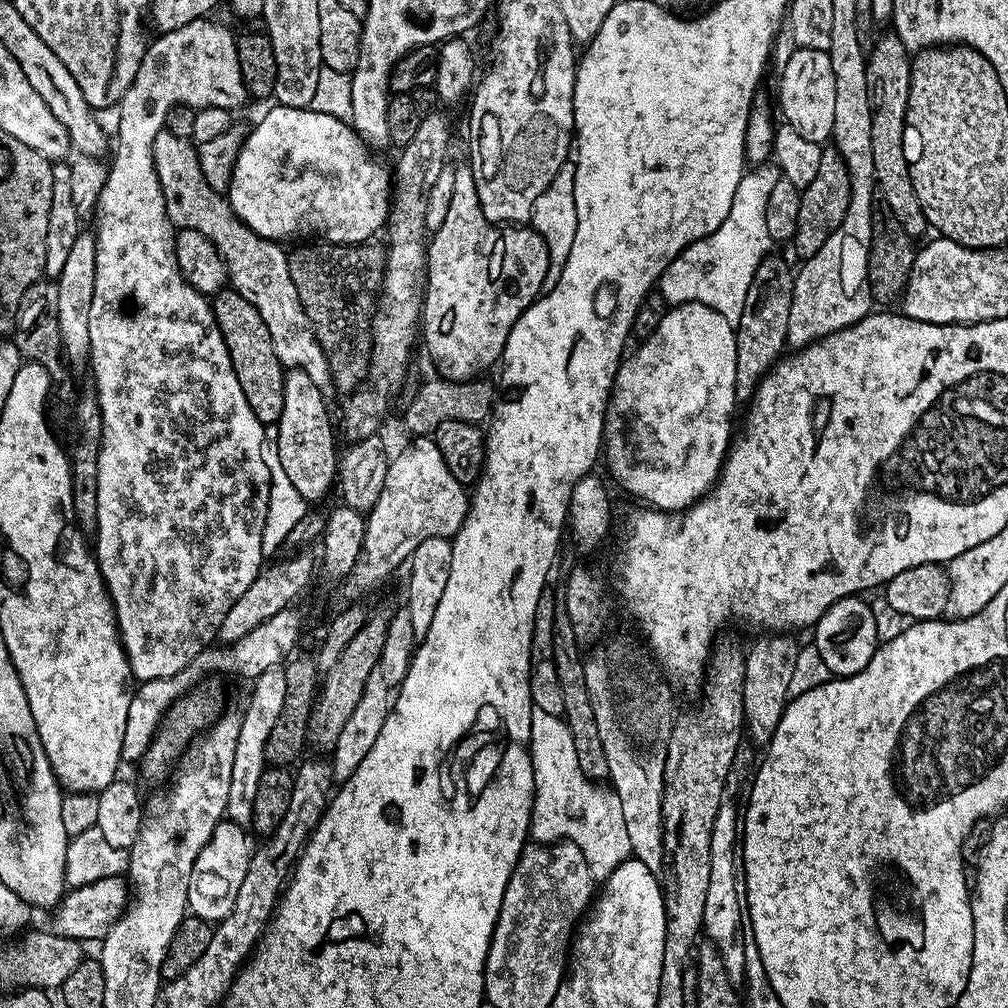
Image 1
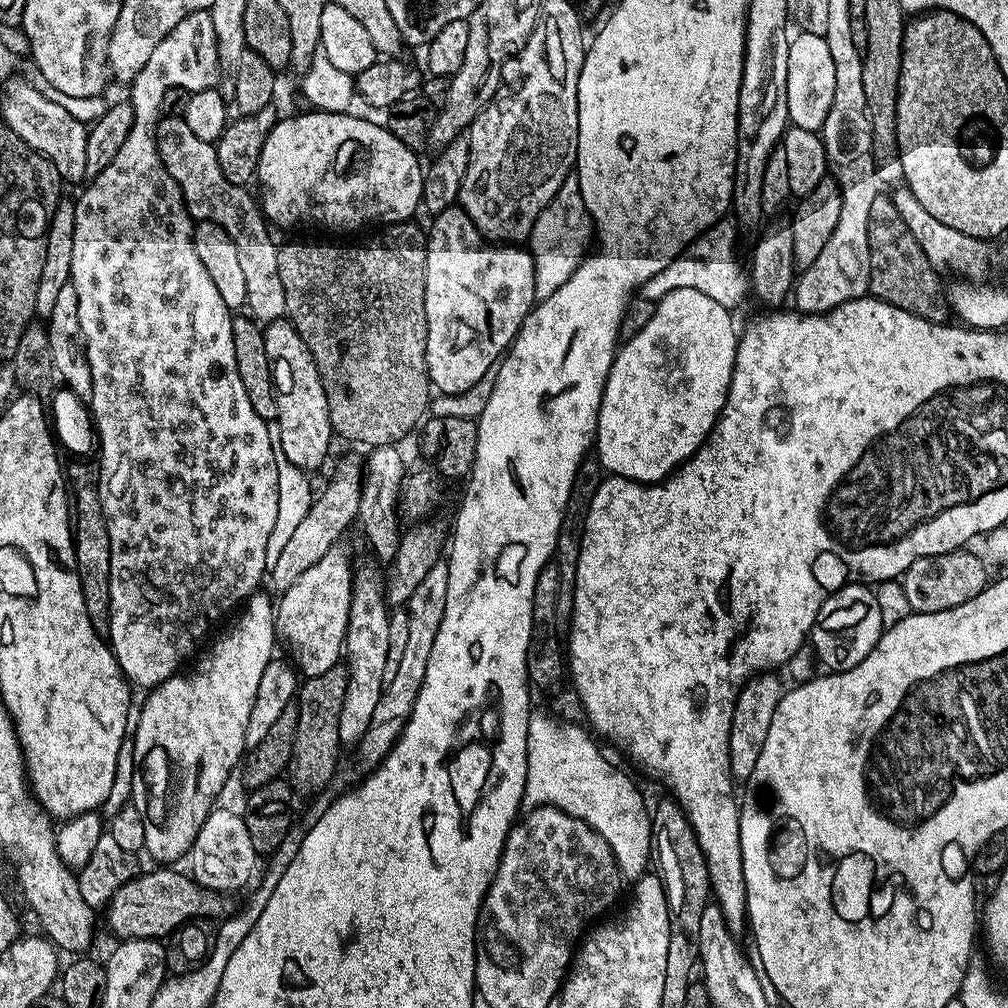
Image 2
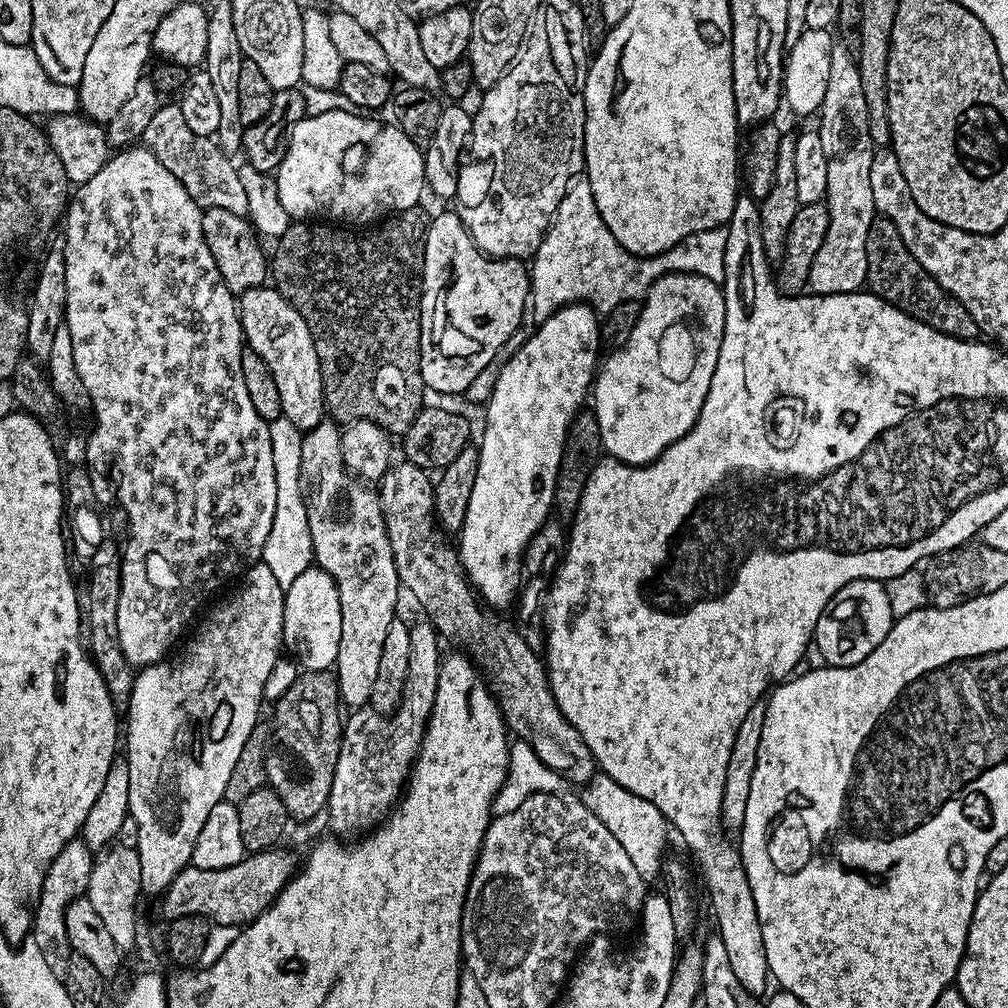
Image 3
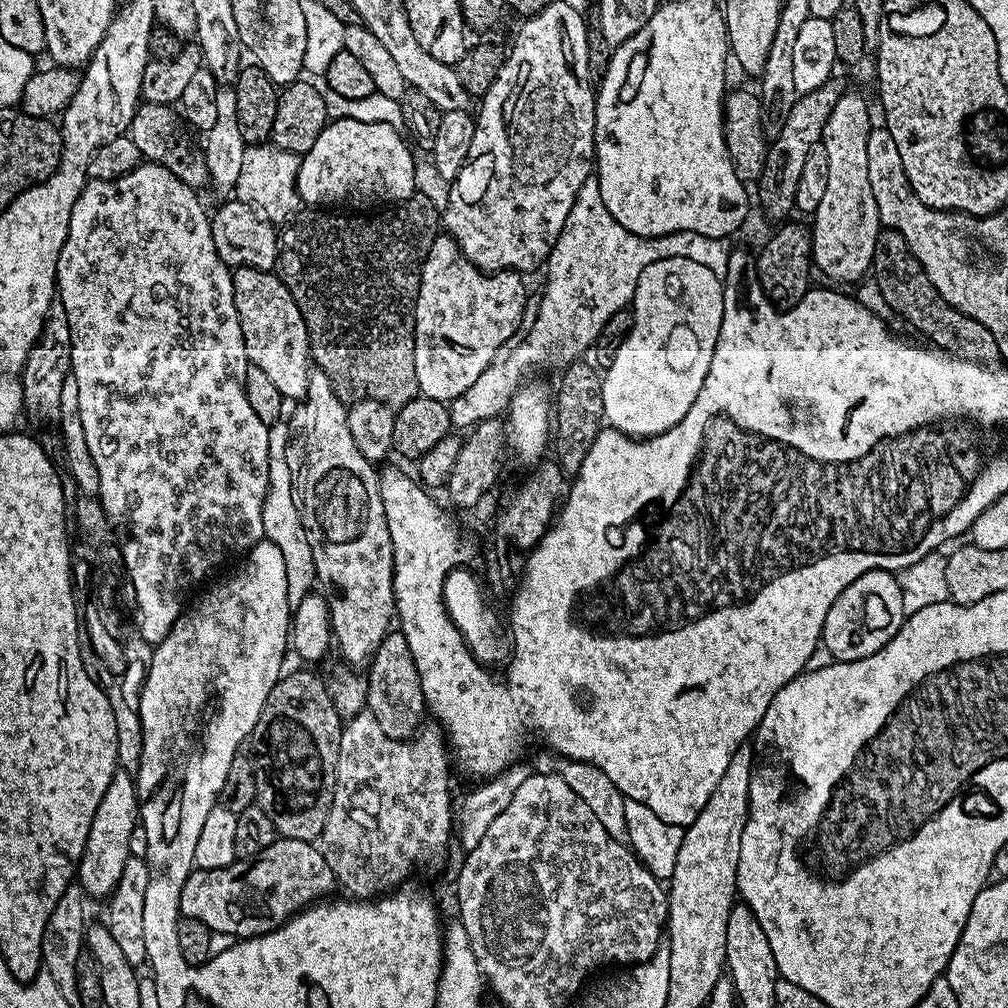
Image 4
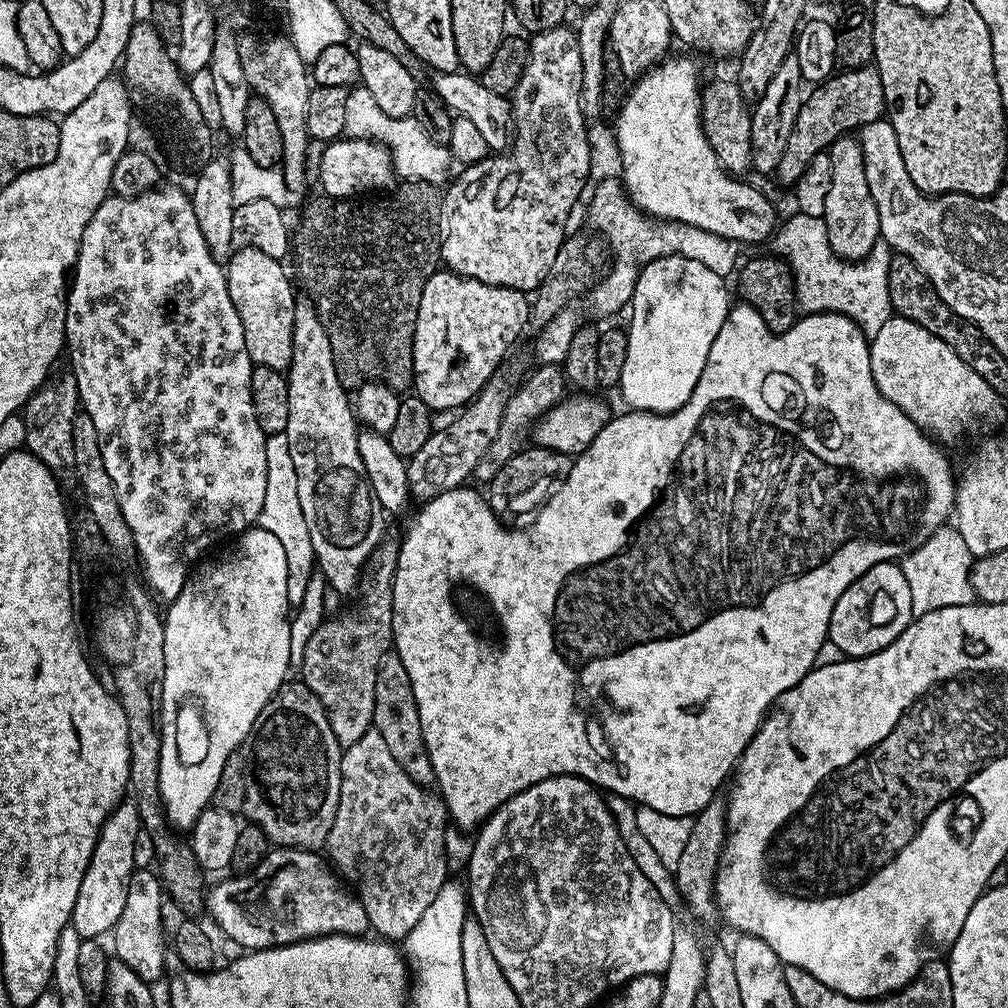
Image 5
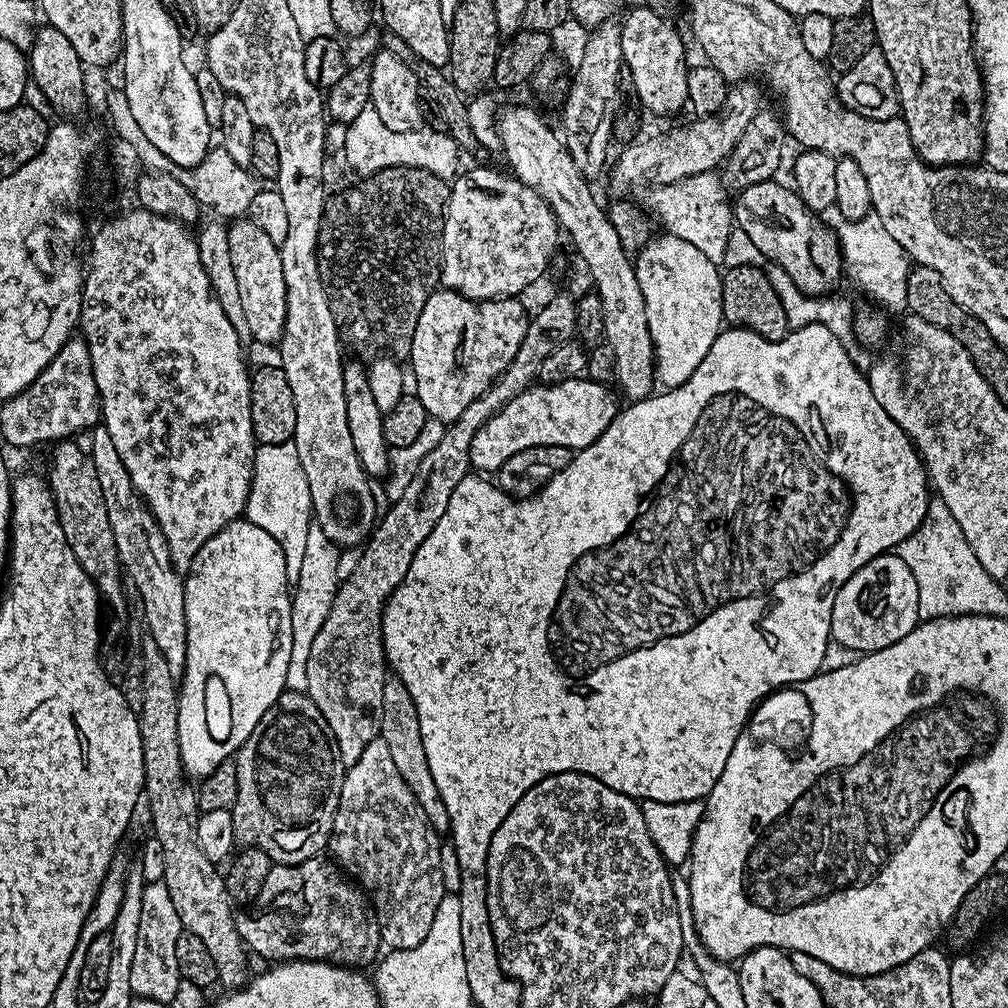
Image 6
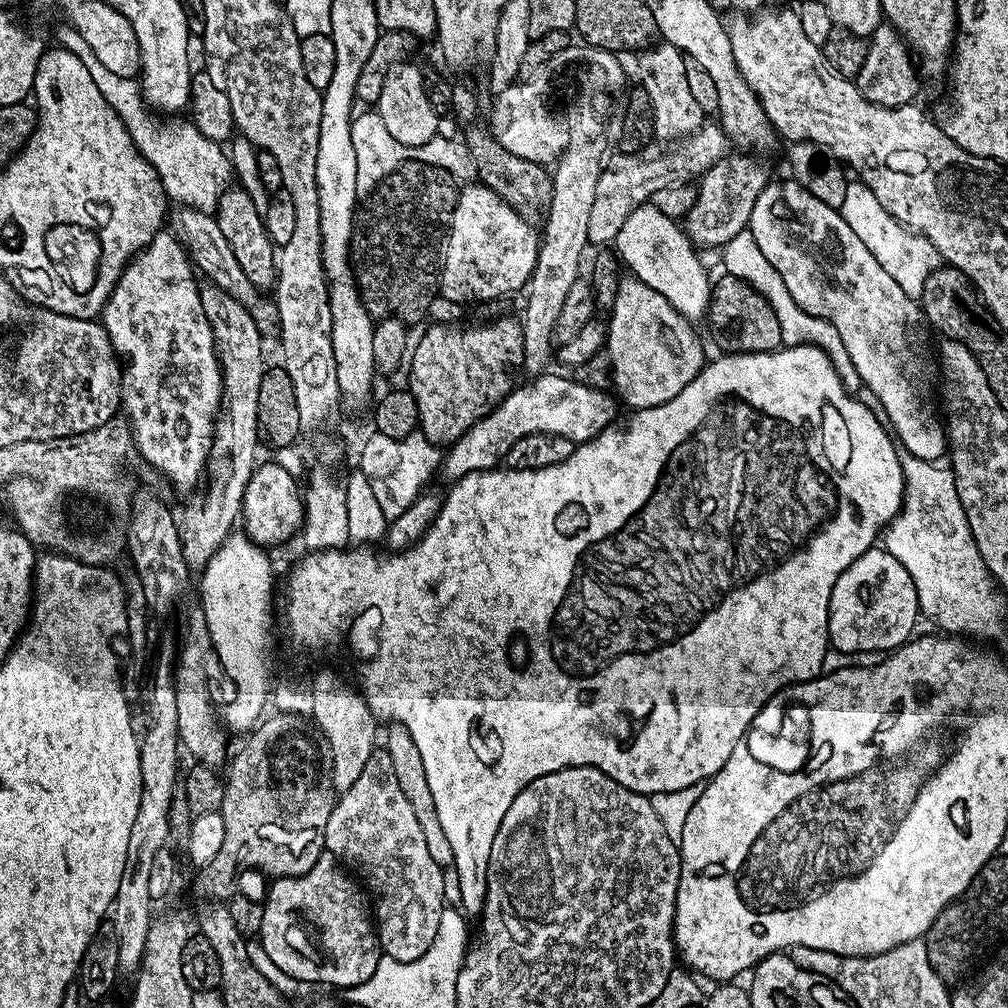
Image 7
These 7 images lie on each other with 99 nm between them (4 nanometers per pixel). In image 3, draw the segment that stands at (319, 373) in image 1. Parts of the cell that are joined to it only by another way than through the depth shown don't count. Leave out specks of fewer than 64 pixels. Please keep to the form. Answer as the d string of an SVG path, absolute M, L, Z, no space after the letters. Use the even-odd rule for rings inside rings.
M161 103L160 109L150 118L142 137L143 147L148 148L182 182L186 194L200 209L217 208L230 210L236 216L244 216L248 211L246 191L242 188L237 165L231 164L223 148L213 137L199 136L190 130L182 114L179 103Z

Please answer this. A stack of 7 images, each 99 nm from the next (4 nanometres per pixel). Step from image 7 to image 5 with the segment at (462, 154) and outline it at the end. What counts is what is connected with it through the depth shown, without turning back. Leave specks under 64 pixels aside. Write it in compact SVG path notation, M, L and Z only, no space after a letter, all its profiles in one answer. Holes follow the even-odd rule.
M350 94L346 102L344 136L357 140L375 140L384 145L392 154L392 167L401 181L421 180L436 185L436 160L432 160L432 145L437 137L431 135L416 121L415 115L392 118L378 106L375 98L366 94Z

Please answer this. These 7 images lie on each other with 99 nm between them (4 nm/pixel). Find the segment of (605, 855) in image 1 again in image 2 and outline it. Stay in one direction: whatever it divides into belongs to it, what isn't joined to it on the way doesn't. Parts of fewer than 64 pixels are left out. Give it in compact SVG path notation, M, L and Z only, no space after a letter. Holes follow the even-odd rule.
M533 711L526 730L526 782L540 790L546 784L558 788L557 809L586 821L611 846L621 877L635 882L649 871L648 855L654 852L650 812L644 809L644 800L631 778L619 772L585 732L576 724L563 724L544 712Z

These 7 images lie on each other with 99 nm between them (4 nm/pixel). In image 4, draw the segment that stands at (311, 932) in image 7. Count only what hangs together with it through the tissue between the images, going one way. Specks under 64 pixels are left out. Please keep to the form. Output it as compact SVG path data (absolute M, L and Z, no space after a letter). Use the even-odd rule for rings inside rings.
M277 838L273 844L266 846L266 850L248 860L237 858L230 866L196 868L192 871L186 878L186 886L182 886L182 894L178 898L179 915L202 922L212 933L230 934L233 938L261 936L273 932L275 928L281 928L297 912L323 901L331 893L328 891L336 887L336 876L332 873L332 868L326 866L326 858L322 858L315 843Z

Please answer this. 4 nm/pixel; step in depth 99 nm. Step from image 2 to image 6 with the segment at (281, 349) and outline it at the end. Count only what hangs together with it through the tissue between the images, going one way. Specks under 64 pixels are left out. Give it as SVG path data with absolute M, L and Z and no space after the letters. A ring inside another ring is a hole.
M236 218L228 224L230 263L238 278L242 310L250 326L252 340L260 344L279 345L286 326L286 278L282 275L280 245L266 235L266 230L251 218Z

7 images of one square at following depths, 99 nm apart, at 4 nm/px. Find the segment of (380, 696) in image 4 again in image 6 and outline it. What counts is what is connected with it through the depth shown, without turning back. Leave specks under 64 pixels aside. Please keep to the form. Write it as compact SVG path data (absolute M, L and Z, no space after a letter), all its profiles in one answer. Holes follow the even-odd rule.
M395 678L384 681L379 739L386 742L394 757L394 767L398 769L398 774L402 774L402 782L410 786L410 794L418 798L418 806L422 806L422 814L426 814L430 826L438 834L447 833L450 829L450 814L446 814L446 802L442 802L434 774L430 774L430 762L426 762L426 746L422 746L422 730L418 726L418 710L414 706L414 698L410 698L410 692L401 680Z

